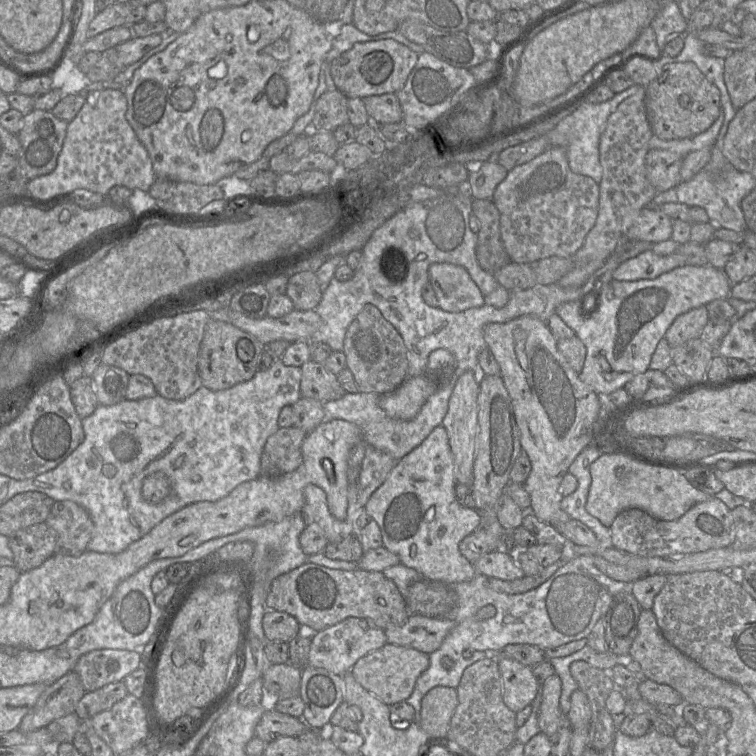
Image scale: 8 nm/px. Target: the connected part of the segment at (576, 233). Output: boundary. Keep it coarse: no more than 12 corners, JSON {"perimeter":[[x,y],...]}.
{"perimeter":[[563,147],[495,189],[501,240],[523,264],[572,256],[596,222],[599,183]]}

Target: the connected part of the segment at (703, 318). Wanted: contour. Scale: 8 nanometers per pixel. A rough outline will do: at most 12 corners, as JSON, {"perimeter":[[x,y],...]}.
{"perimeter":[[706,306],[679,315],[664,337],[674,348],[699,338],[708,321]]}

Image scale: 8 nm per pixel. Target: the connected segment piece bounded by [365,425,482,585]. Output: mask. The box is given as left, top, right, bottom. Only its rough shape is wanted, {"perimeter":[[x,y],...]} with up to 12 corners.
{"perimeter":[[439,425],[365,505],[383,546],[425,578],[470,581],[482,526],[455,494]]}

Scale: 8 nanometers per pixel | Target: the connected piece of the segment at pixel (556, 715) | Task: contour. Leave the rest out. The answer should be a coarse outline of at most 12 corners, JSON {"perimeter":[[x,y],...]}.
{"perimeter":[[551,675],[541,686],[540,732],[548,737],[570,727],[559,705],[561,680]]}

